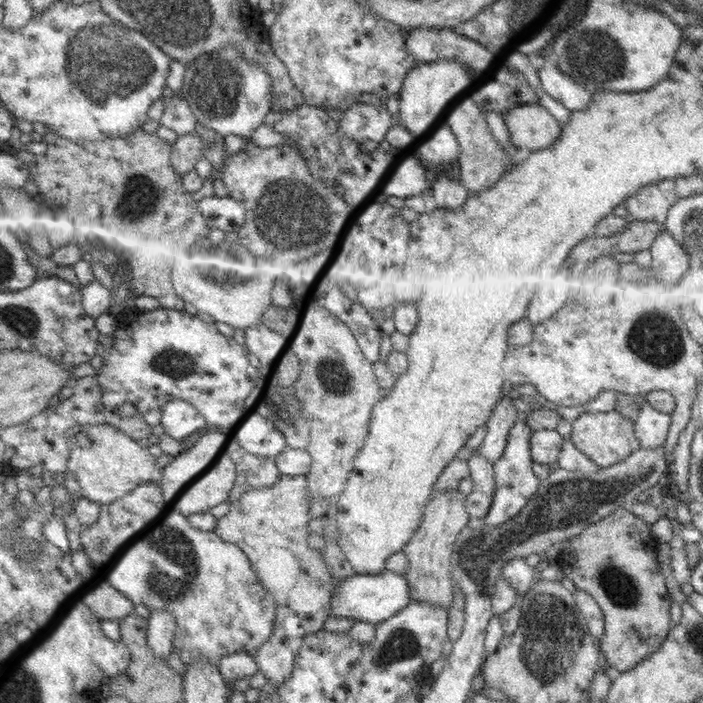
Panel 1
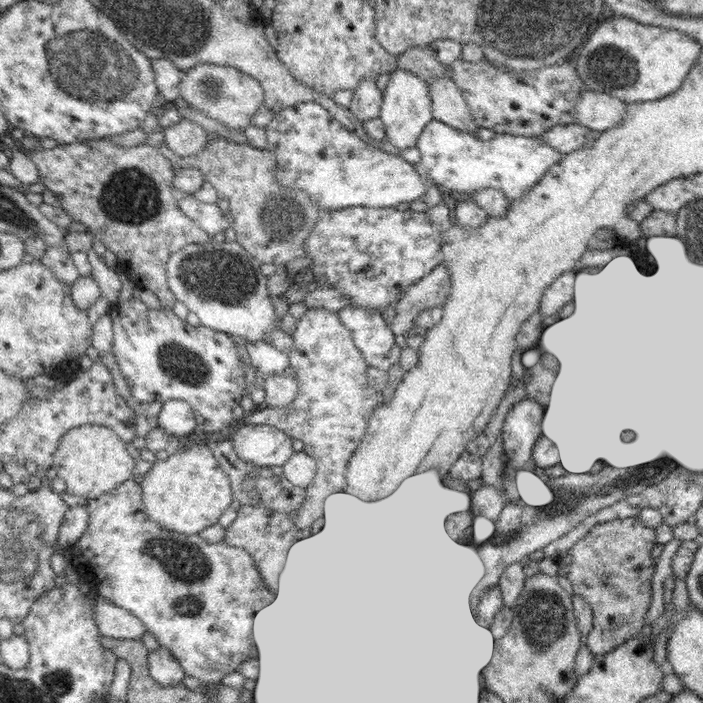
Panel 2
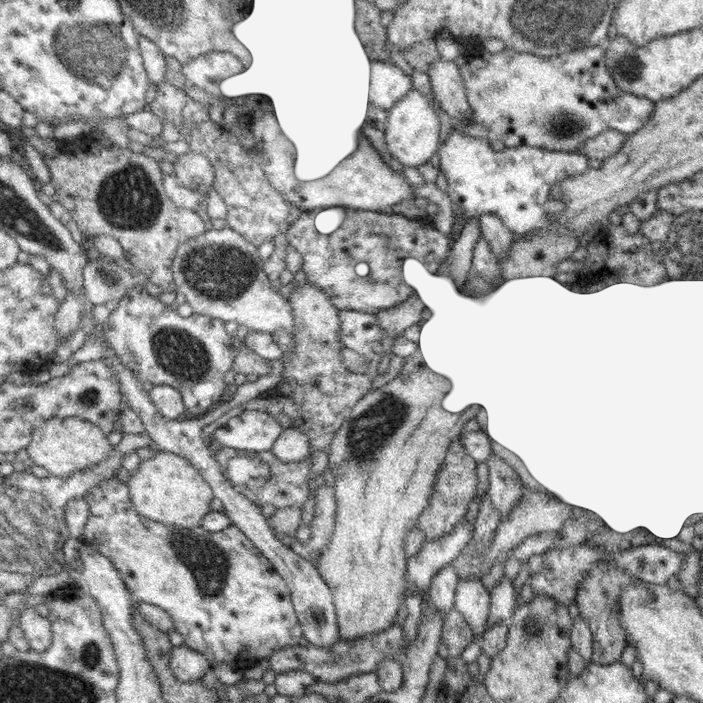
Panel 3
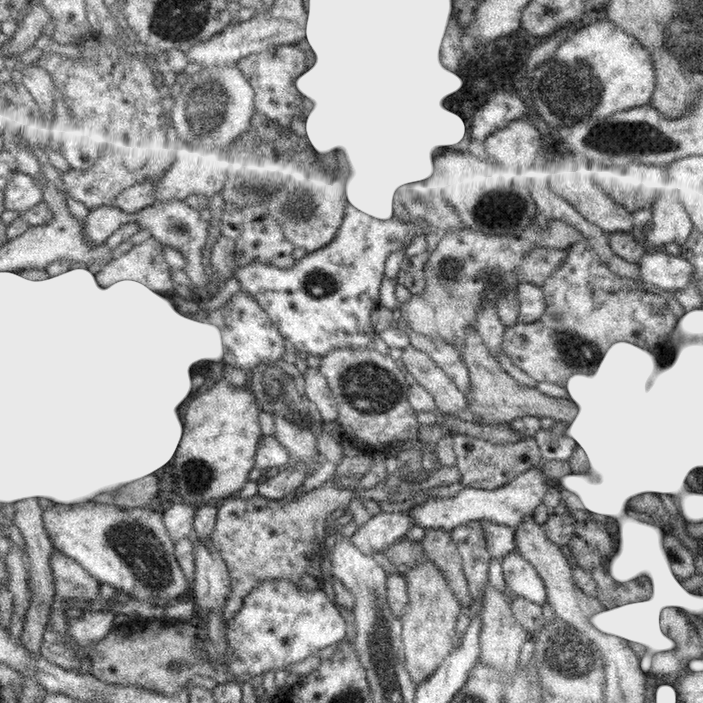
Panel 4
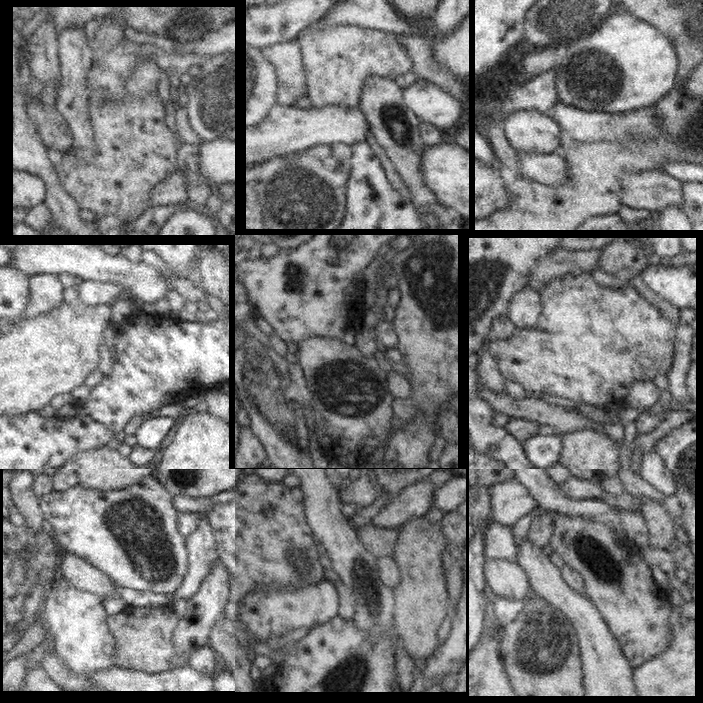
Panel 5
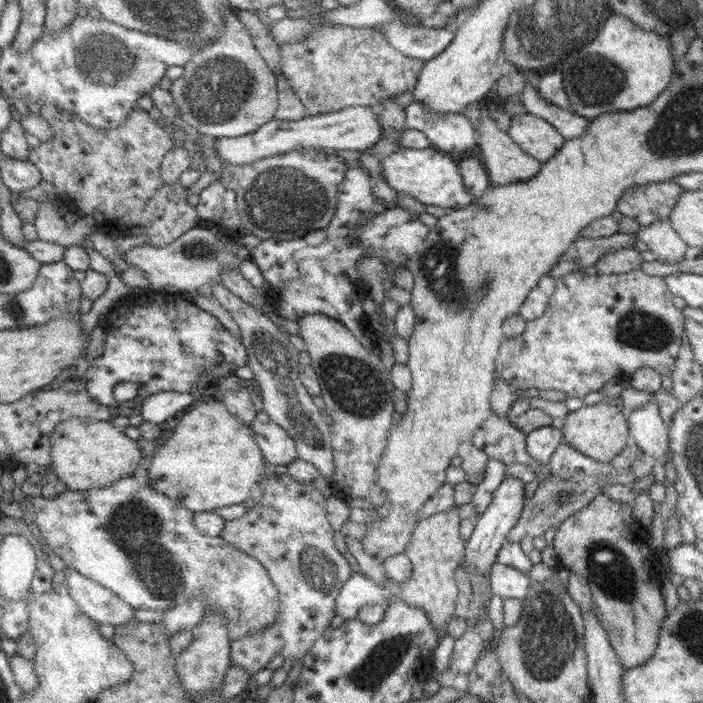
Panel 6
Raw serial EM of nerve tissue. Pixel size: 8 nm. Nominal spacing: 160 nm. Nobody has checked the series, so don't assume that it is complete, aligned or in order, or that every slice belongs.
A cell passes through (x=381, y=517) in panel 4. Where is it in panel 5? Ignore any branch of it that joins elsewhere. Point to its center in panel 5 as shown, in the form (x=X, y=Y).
(x=413, y=503)

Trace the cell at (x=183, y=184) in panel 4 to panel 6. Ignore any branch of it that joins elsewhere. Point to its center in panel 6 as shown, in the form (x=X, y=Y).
(x=351, y=129)

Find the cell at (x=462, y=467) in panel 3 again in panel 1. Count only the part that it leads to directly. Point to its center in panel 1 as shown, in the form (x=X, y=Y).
(x=428, y=580)

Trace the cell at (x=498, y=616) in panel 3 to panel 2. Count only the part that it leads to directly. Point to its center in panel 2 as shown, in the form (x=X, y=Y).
(x=513, y=579)

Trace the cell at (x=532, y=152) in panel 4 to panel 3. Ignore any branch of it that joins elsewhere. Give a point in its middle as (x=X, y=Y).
(x=608, y=143)

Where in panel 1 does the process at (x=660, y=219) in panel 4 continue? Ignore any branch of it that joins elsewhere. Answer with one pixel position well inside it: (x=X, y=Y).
(x=670, y=261)

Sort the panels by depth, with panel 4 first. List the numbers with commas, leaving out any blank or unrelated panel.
4, 5, 6, 1, 2, 3

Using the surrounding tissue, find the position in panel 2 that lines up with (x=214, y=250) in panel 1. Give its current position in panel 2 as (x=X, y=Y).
(x=210, y=251)

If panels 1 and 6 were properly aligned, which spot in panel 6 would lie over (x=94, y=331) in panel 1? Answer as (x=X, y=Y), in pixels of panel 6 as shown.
(x=85, y=318)

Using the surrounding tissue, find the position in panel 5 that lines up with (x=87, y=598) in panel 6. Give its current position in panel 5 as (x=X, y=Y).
(x=95, y=585)

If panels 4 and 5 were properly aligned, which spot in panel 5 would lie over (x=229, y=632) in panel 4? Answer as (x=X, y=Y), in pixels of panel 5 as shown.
(x=226, y=619)

